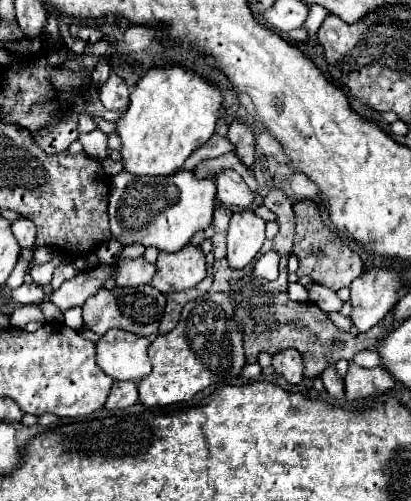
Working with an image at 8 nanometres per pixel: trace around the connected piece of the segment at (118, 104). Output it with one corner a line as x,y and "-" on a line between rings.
111,75
109,81
101,87
99,99
103,101
105,109
123,113
129,107
129,87
127,87
127,83
121,77

